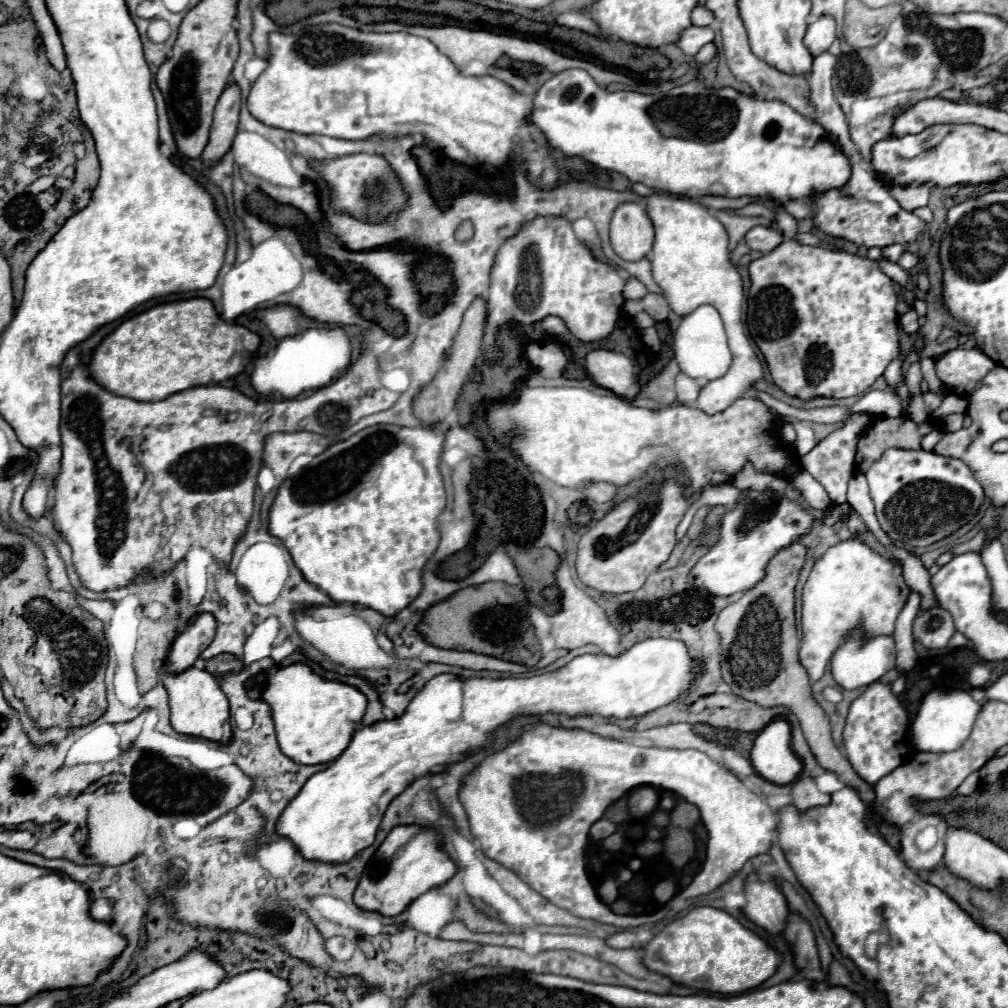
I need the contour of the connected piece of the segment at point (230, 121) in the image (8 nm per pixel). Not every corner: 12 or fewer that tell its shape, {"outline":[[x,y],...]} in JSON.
{"outline":[[228,83],[200,157],[220,161],[238,131],[240,87]]}

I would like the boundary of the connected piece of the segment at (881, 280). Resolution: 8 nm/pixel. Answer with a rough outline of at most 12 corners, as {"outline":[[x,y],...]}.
{"outline":[[784,239],[748,329],[800,399],[862,395],[898,357],[876,261]]}

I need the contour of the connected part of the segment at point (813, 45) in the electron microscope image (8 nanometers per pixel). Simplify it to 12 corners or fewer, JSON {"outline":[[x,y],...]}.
{"outline":[[822,15],[808,25],[804,45],[816,57],[836,39],[836,19]]}

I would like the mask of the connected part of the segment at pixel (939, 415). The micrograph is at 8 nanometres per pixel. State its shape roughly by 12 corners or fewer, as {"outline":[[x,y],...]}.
{"outline":[[952,395],[928,417],[942,421],[950,413],[964,413],[968,401],[962,395]]}

